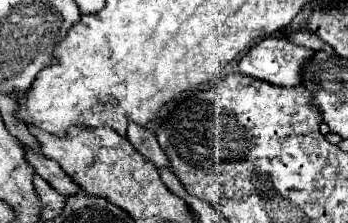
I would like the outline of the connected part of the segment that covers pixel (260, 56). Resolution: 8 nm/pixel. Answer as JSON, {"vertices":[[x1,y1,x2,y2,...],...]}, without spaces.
{"vertices":[[269,36,249,48,239,60,239,72,277,86,299,86,301,66,313,50,281,36]]}

